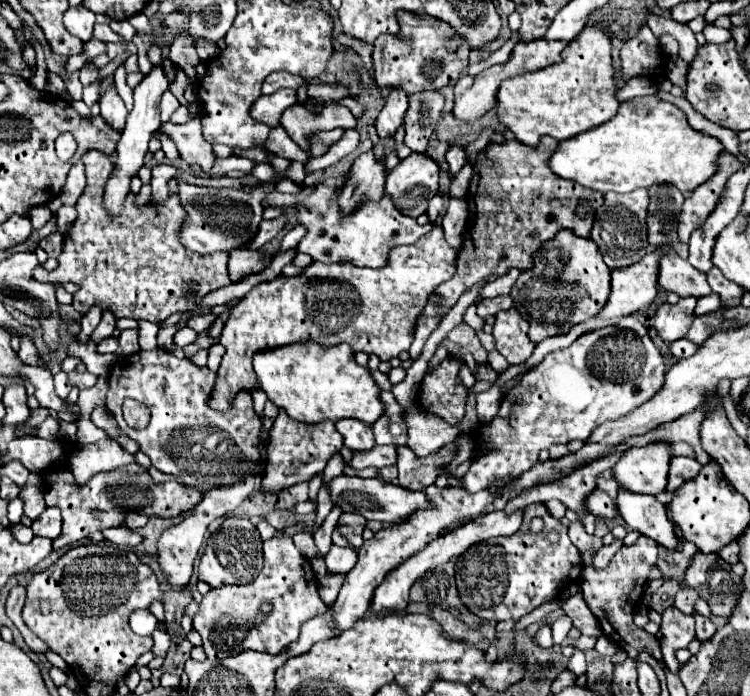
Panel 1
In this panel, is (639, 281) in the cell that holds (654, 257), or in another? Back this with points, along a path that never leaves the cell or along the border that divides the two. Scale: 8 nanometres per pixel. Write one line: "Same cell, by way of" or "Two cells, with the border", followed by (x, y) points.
Same cell, by way of (649, 270)

